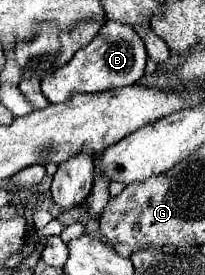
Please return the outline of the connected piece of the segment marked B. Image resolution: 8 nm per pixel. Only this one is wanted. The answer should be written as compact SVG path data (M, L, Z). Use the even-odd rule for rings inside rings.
M108 20L102 30L94 36L94 40L80 48L68 64L52 72L50 76L42 78L42 94L50 102L66 102L76 92L106 92L106 90L118 90L124 86L136 84L144 74L146 64L146 48L140 36L134 32L130 24L124 22L112 22Z

